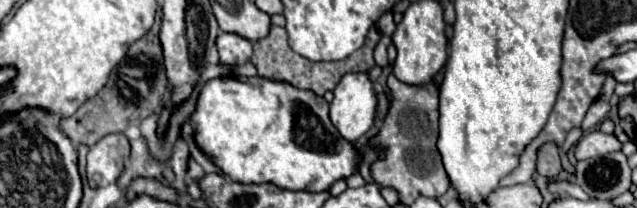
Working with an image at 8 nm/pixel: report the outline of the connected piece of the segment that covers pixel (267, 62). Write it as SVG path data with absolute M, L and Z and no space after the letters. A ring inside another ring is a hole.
M272 26L266 38L254 42L254 56L256 56L258 76L272 78L272 80L282 80L282 82L290 82L292 86L298 86L298 88L304 88L304 90L312 90L314 94L324 96L324 92L336 88L336 84L342 80L344 74L350 74L350 72L366 72L368 68L374 66L374 56L372 54L374 54L374 48L376 48L378 40L380 40L380 32L372 26L370 28L370 38L366 40L366 44L360 50L356 50L352 56L348 56L344 60L338 60L338 62L310 62L304 56L296 54L288 46L286 30L284 28Z

